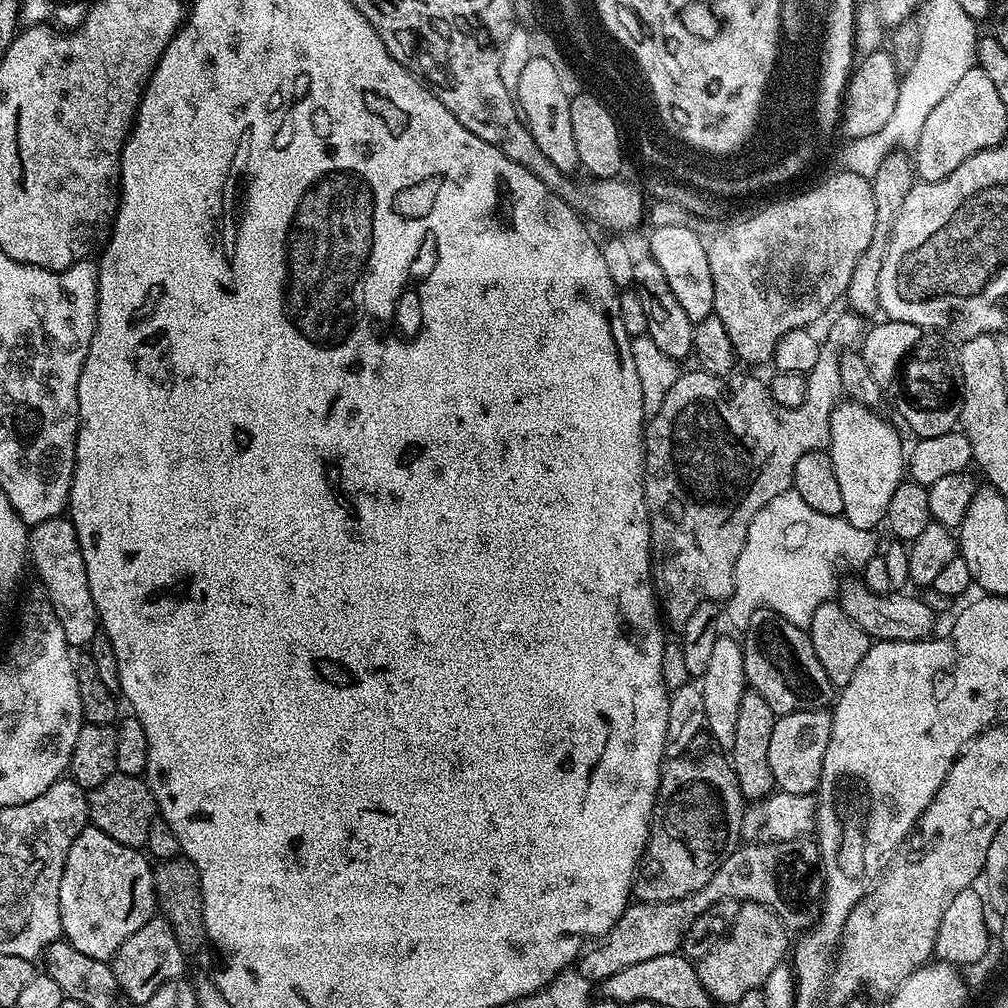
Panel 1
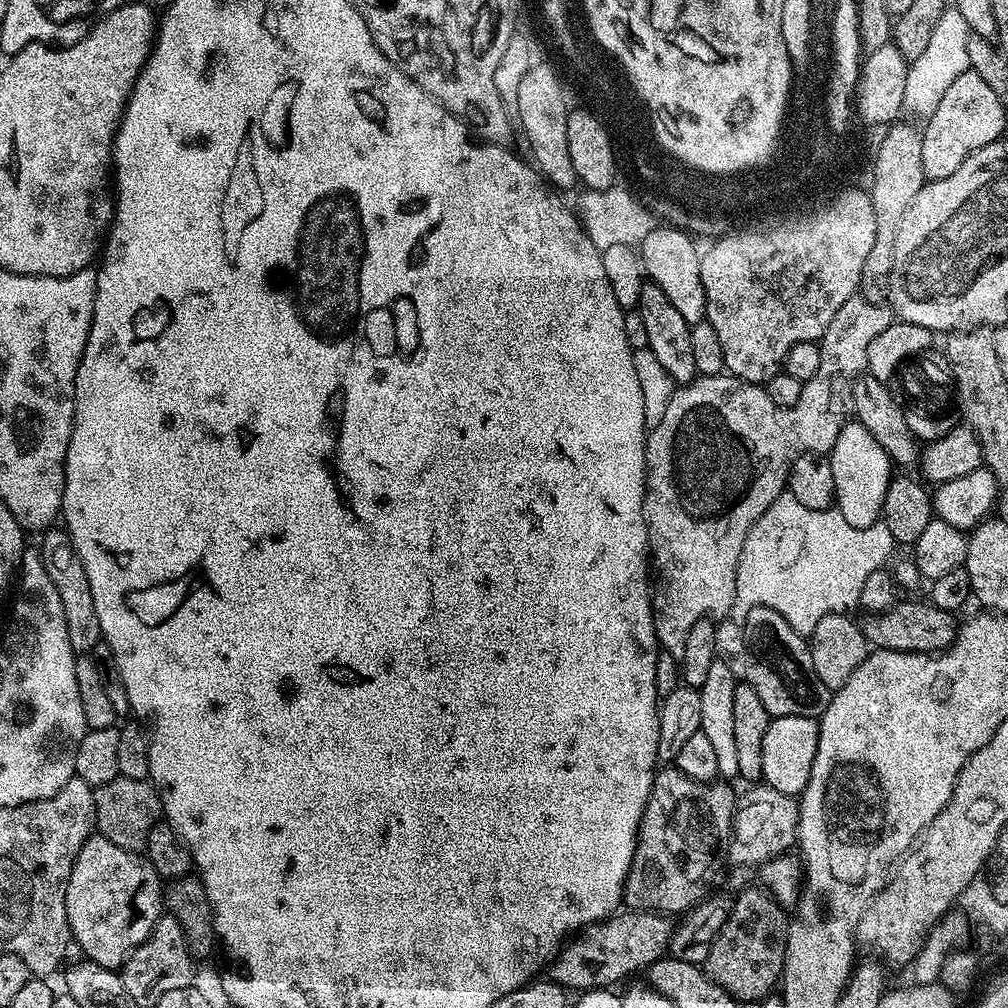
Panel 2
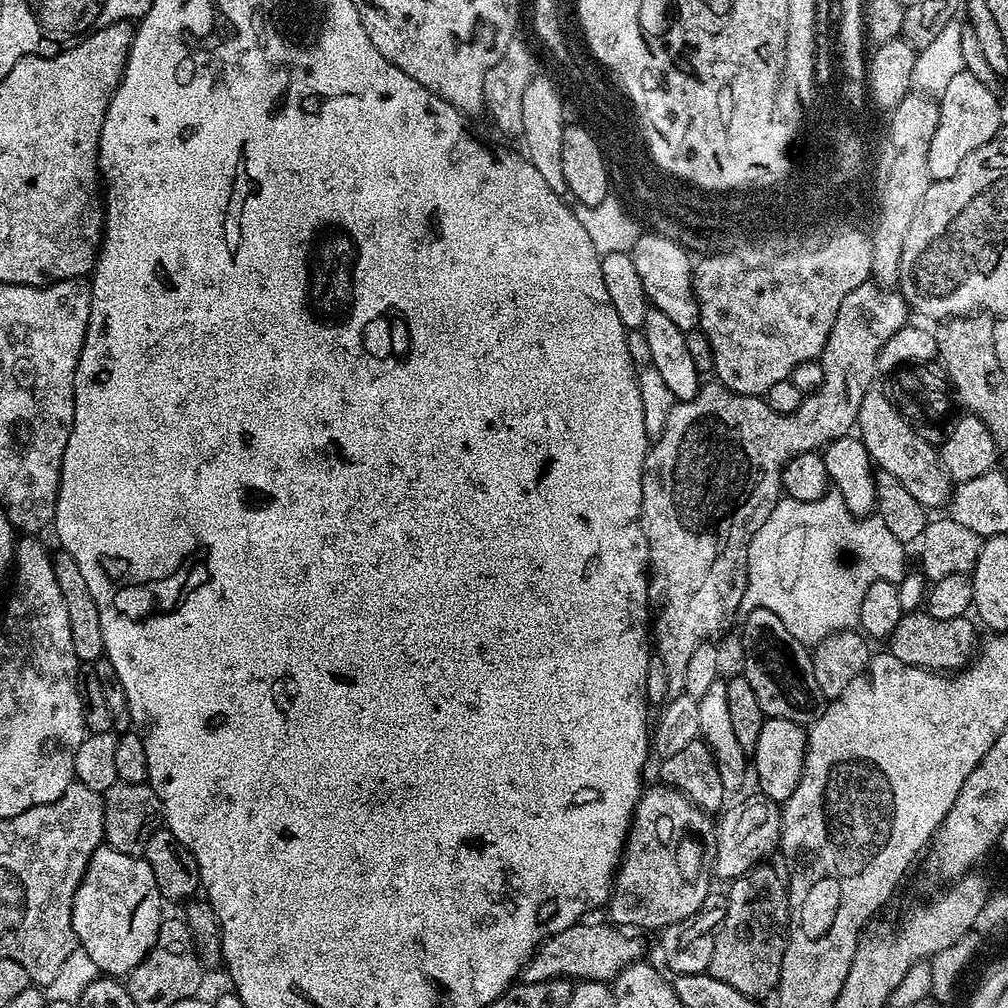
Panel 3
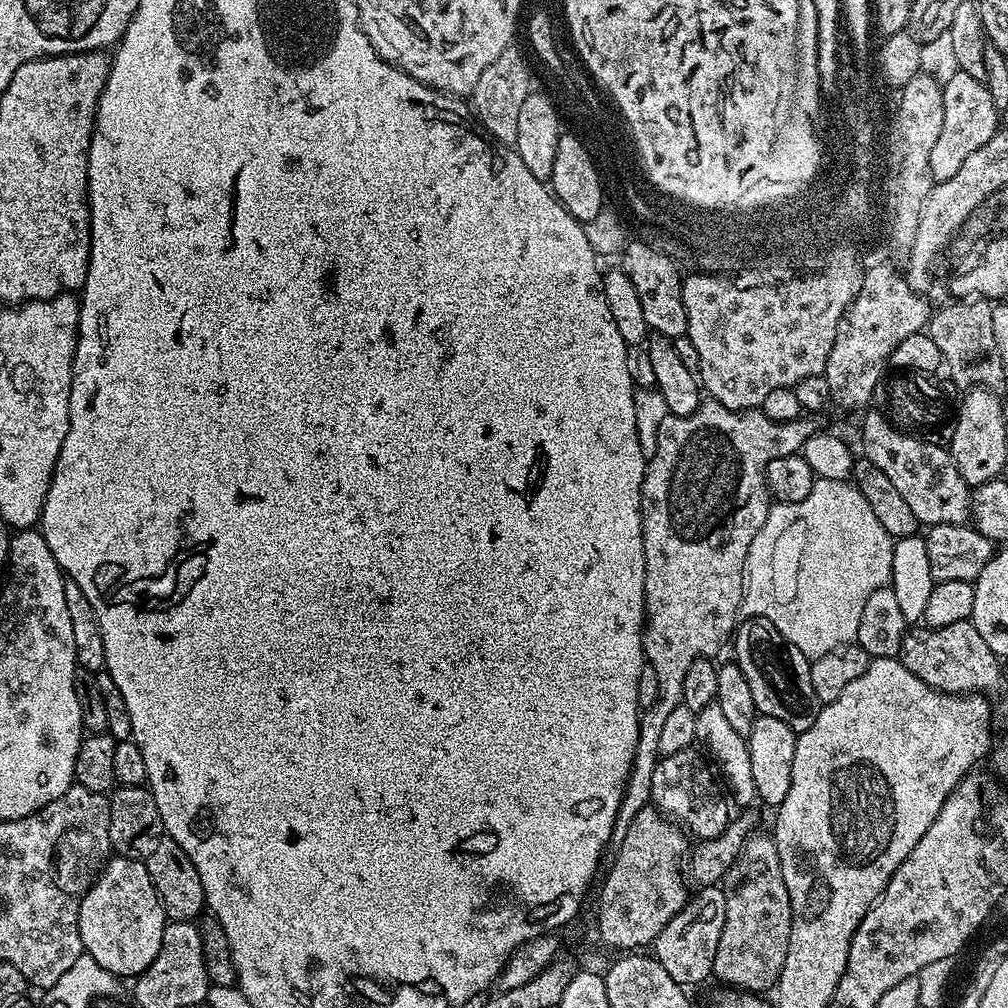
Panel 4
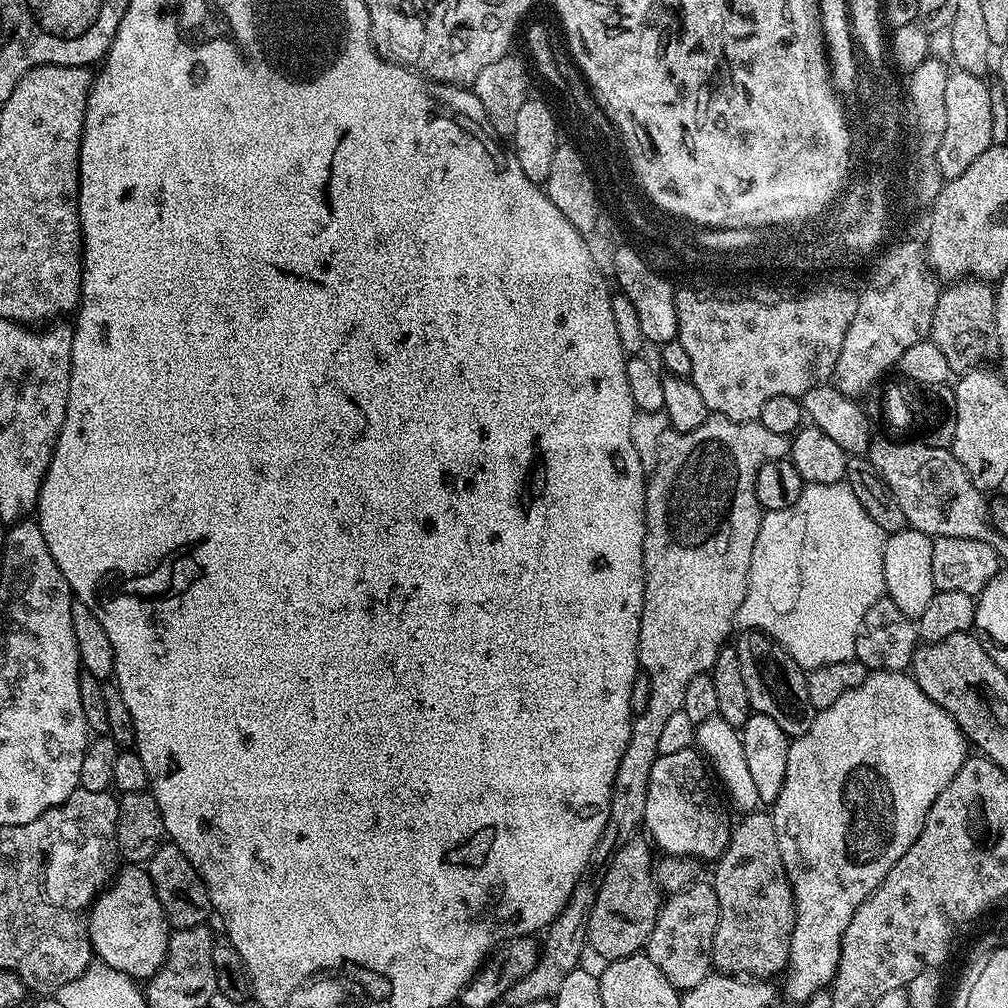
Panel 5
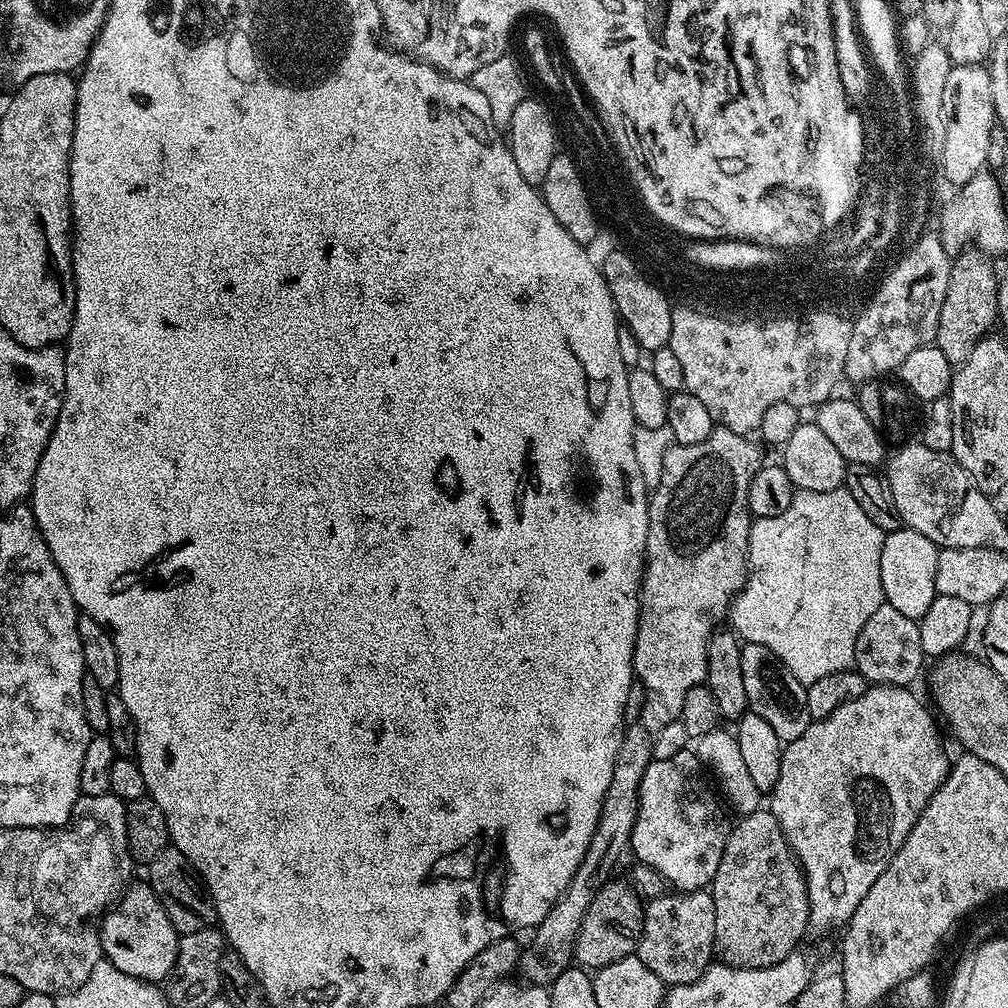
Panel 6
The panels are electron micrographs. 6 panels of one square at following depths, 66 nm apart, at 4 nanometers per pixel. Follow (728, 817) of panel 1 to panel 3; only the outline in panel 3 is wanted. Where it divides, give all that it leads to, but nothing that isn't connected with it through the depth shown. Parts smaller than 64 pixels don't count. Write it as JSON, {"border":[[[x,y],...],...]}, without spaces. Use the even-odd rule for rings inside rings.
{"border":[[[656,782],[653,788],[645,787],[641,791],[640,801],[636,803],[632,825],[628,827],[628,839],[624,842],[620,863],[616,866],[612,895],[606,905],[607,919],[628,930],[663,930],[674,922],[682,922],[682,918],[690,918],[690,914],[697,912],[708,897],[710,857],[715,843],[713,817],[699,808],[689,796],[684,796],[677,788],[670,788],[663,782]]]}

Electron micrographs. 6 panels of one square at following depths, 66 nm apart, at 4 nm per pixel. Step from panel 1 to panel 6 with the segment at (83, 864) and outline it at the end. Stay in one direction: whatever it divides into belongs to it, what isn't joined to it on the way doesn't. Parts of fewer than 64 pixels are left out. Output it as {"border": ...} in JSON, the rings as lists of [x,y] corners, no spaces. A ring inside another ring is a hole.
{"border":[[[129,883],[123,896],[104,913],[99,926],[103,959],[118,966],[122,974],[149,982],[164,982],[171,976],[180,949],[180,936],[170,918],[166,918],[166,910],[162,910],[151,884]]]}

